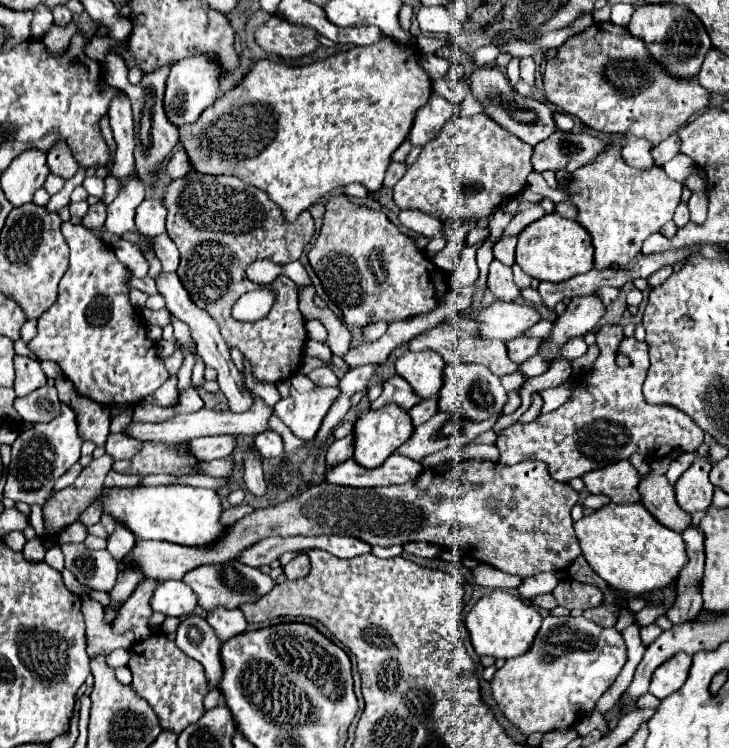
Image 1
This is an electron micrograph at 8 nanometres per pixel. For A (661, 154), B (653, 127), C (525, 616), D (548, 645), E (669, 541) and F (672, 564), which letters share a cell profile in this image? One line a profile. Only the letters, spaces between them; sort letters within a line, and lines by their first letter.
A
B
C
D
E F

